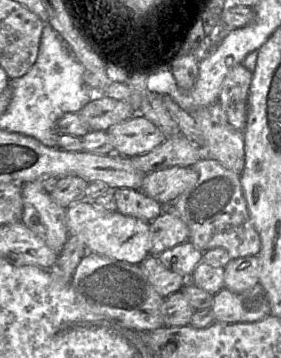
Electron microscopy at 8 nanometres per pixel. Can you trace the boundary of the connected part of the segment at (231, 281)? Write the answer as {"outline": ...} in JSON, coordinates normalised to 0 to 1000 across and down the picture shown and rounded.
{"outline":[[[918,712],[826,723],[797,749],[797,796],[840,818],[879,813],[922,788]]]}

